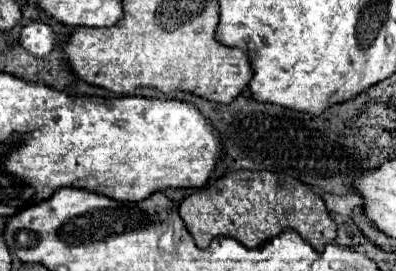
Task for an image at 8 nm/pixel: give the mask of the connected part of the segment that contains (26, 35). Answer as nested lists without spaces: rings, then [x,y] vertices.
[[[31,22],[21,30],[19,42],[23,48],[27,48],[31,54],[43,58],[55,48],[55,32],[45,22]]]

